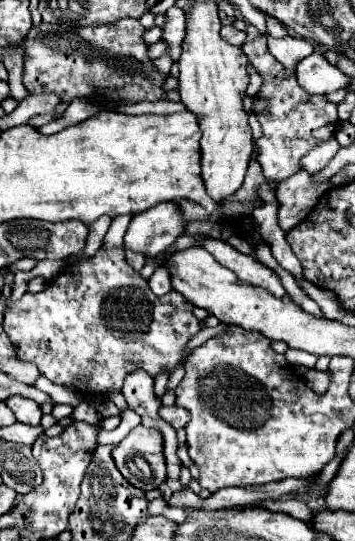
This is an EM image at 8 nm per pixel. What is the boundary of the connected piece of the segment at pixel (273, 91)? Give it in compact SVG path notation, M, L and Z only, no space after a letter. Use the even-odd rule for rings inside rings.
M259 34L255 40L243 44L243 52L249 58L249 64L261 74L263 86L253 98L253 112L263 128L259 146L259 164L265 178L285 180L299 170L299 160L313 146L335 134L337 128L337 104L329 102L327 96L313 96L305 92L295 78L295 68L285 68L277 60L269 58L267 38Z

